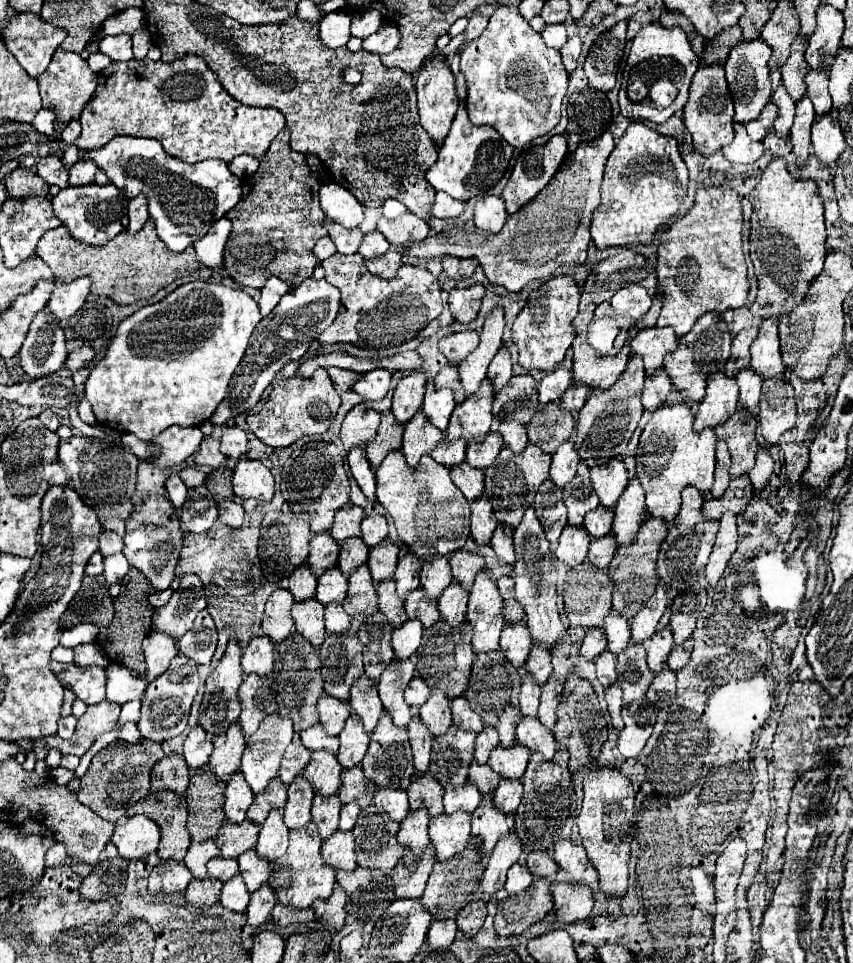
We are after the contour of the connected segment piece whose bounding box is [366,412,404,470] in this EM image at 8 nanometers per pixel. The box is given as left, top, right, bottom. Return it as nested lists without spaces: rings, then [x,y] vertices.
[[[384,412],[374,440],[366,442],[366,456],[368,456],[368,462],[372,464],[372,470],[378,468],[378,464],[386,458],[390,450],[402,448],[402,432],[404,432],[404,426],[394,418],[394,414]]]

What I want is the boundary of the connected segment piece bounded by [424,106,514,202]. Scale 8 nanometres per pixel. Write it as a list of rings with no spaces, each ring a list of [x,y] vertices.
[[[460,106],[450,132],[438,150],[438,160],[426,170],[424,178],[434,190],[442,190],[452,198],[466,202],[498,184],[508,168],[512,152],[514,148],[506,144],[492,126],[474,126],[468,120],[466,108]]]

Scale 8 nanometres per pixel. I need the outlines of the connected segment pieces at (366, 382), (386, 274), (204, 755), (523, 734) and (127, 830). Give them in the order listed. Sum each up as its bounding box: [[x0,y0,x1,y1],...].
[[352,368,392,400],[364,250,404,278],[182,724,212,772],[516,714,556,758],[114,816,160,860]]

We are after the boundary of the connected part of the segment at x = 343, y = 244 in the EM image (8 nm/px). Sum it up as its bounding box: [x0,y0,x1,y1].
[324,220,362,254]

